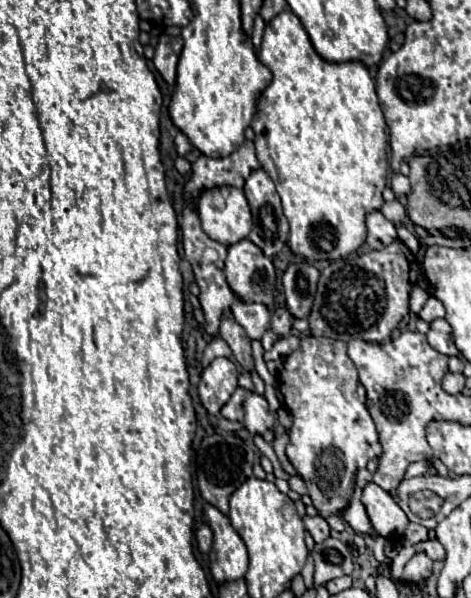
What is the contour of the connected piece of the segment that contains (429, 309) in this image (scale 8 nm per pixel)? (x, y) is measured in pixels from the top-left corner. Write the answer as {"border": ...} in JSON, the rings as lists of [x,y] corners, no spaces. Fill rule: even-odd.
{"border":[[[433,295],[427,299],[427,303],[423,305],[423,309],[419,311],[419,317],[423,319],[423,321],[427,321],[427,323],[431,323],[433,319],[437,319],[437,317],[445,317],[445,307],[443,307],[443,303],[439,301],[439,299],[435,299]]]}

